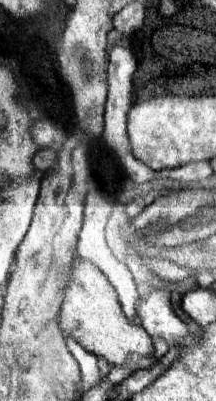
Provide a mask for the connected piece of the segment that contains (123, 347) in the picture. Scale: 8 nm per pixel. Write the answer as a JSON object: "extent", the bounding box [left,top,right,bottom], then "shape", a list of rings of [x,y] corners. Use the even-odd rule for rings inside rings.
{"extent":[60,263,154,365],"shape":[[[74,263],[70,279],[64,291],[64,301],[60,309],[60,327],[72,335],[86,351],[104,357],[112,365],[126,365],[128,359],[136,353],[140,357],[154,355],[152,337],[142,325],[134,325],[122,313],[118,295],[106,275],[90,263]]]}

